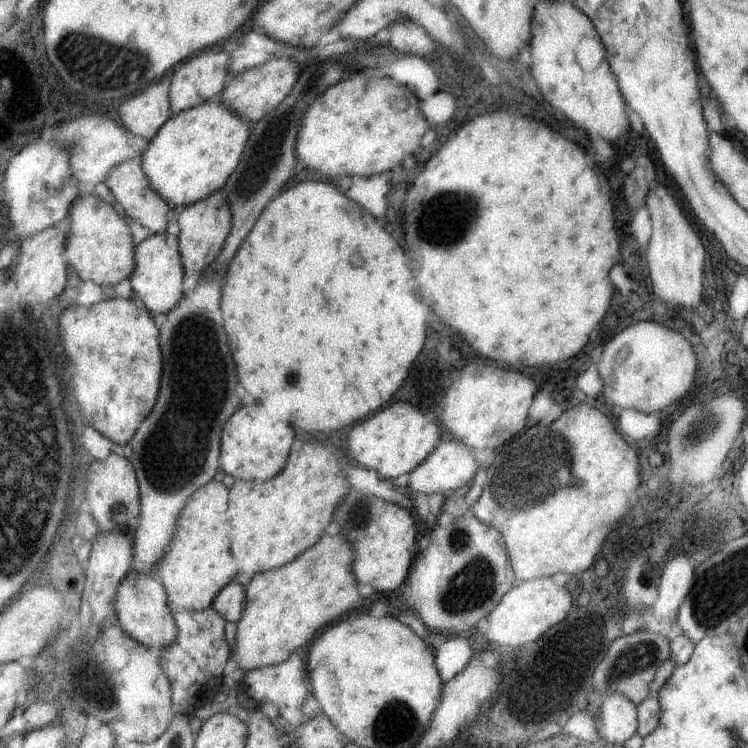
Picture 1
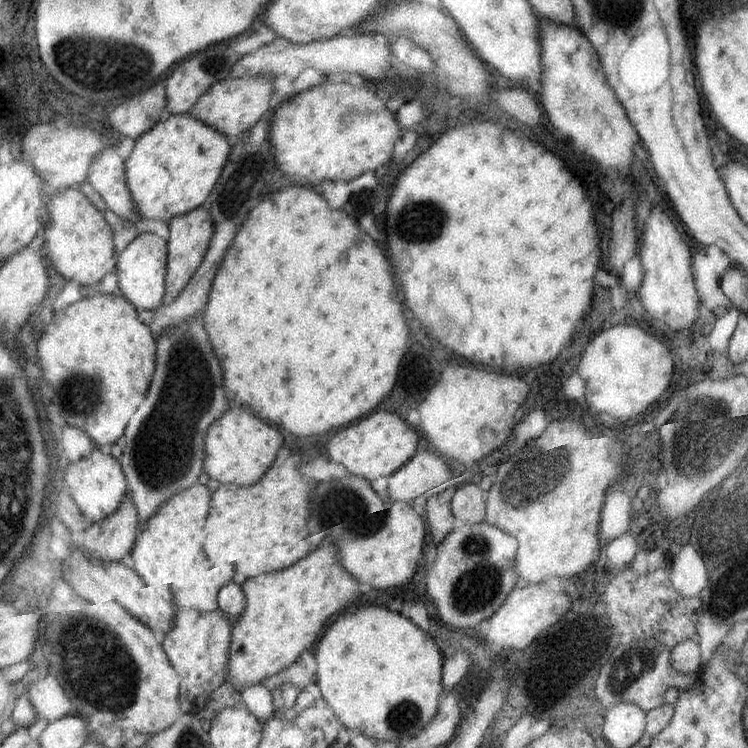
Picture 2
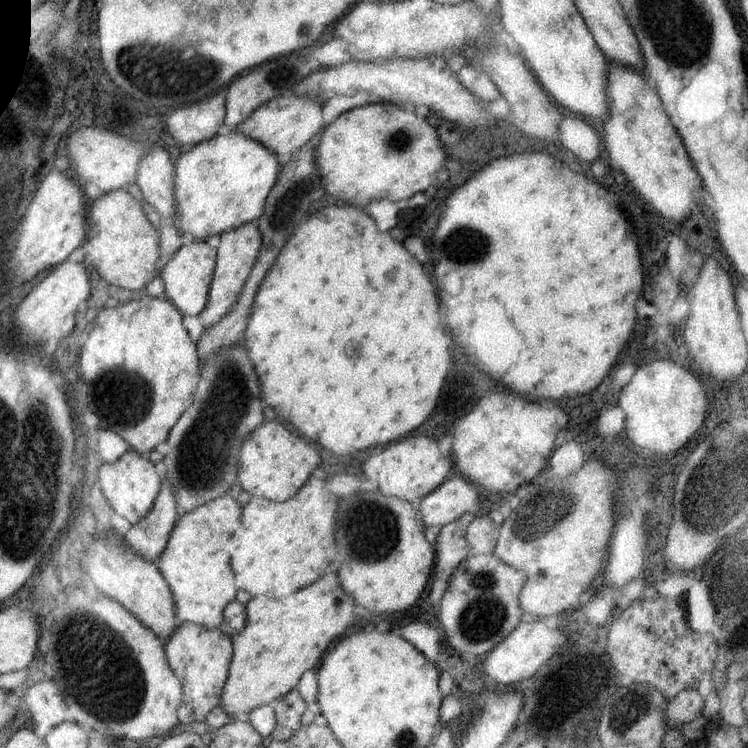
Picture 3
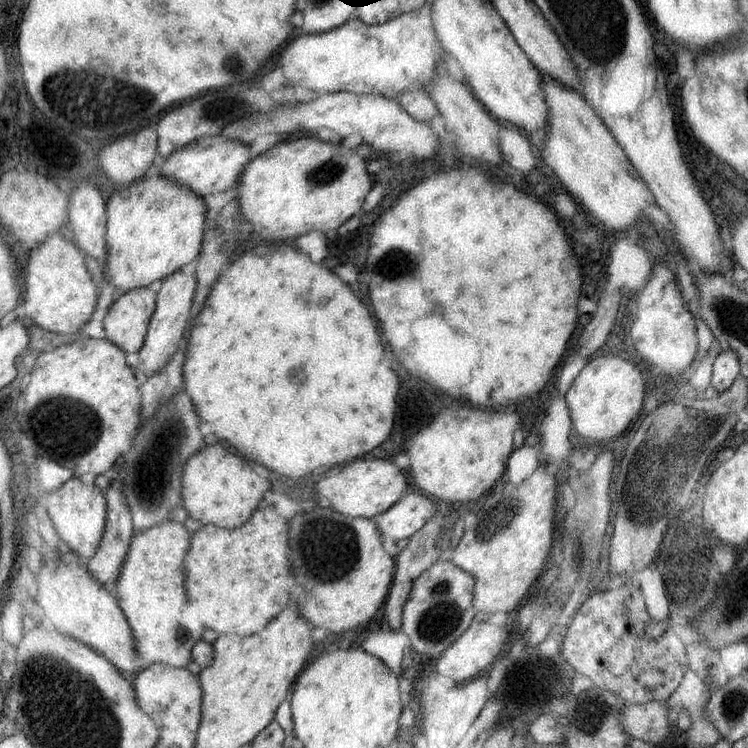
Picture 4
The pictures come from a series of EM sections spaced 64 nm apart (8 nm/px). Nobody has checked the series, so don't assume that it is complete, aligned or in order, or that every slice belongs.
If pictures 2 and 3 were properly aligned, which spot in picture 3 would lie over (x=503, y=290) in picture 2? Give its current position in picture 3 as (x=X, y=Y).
(x=549, y=319)

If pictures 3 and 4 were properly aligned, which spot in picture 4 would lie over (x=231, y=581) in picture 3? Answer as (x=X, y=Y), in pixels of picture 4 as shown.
(x=197, y=618)

